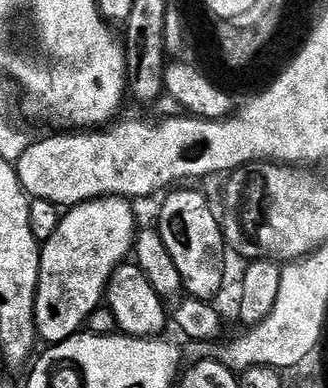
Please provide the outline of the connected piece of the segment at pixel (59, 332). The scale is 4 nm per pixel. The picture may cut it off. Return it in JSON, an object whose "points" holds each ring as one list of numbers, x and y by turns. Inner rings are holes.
{"points":[[101,197,98,201,85,201,81,205,74,205,62,216,59,227,55,227,55,235,47,239,41,245,41,266,39,267,39,283,37,284,37,298,35,299,35,319,37,320,37,335,42,342,56,343,65,341,72,337,84,326,85,320,102,304,105,296,105,287,109,284,109,276,116,270,118,265,122,264,130,256,133,248,133,238,135,236,135,209,128,200,119,197]]}

